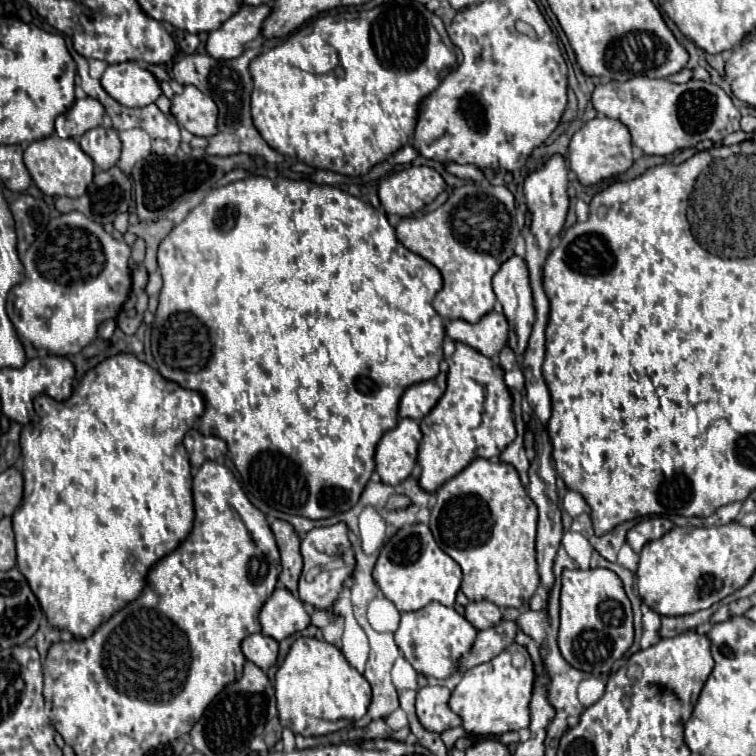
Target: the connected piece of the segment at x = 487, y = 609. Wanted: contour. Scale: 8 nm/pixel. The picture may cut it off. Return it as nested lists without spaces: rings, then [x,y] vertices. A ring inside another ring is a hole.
[[[478,601],[478,603],[468,603],[464,607],[464,617],[476,627],[476,629],[488,629],[500,621],[500,609],[490,603],[490,601]]]

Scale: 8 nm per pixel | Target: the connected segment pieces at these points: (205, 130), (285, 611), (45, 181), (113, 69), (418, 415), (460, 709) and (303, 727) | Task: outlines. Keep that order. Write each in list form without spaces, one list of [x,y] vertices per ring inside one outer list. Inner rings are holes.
[[[184,87],[180,95],[174,95],[172,117],[192,135],[212,137],[218,133],[218,107],[196,87]]]
[[[278,587],[260,611],[262,633],[282,641],[310,625],[310,615],[306,613],[300,599],[296,599],[284,587]]]
[[[50,135],[46,139],[30,143],[30,147],[24,151],[24,163],[38,185],[38,189],[44,195],[52,197],[80,197],[86,193],[86,187],[92,181],[94,163],[92,159],[80,149],[80,145],[74,139],[60,139],[58,135]]]
[[[134,61],[110,65],[100,81],[108,95],[126,107],[146,107],[162,95],[156,75]]]
[[[434,379],[416,383],[404,391],[400,399],[398,415],[420,421],[424,415],[430,413],[430,409],[436,405],[442,393],[444,393],[444,385],[438,385]]]
[[[510,647],[510,649],[502,651],[498,657],[494,657],[492,661],[468,669],[462,675],[462,681],[452,691],[448,705],[456,715],[460,715],[462,727],[468,735],[494,737],[504,731],[528,727],[528,723],[530,723],[528,703],[532,697],[534,669],[532,669],[532,661],[530,661],[530,655],[526,653],[526,649],[520,647],[520,651],[526,657],[526,665],[522,669],[516,669],[512,665],[514,649]]]
[[[316,637],[292,643],[274,679],[280,723],[304,737],[328,735],[362,719],[370,705],[368,681],[344,659],[342,651]]]

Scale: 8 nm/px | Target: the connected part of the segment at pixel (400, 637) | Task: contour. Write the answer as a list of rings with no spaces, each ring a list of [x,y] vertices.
[[[434,601],[420,611],[402,613],[402,621],[398,631],[394,633],[394,639],[402,655],[410,661],[410,665],[418,673],[442,681],[450,677],[450,671],[454,671],[454,663],[458,663],[458,655],[464,655],[472,647],[476,633],[478,631],[452,607]]]

